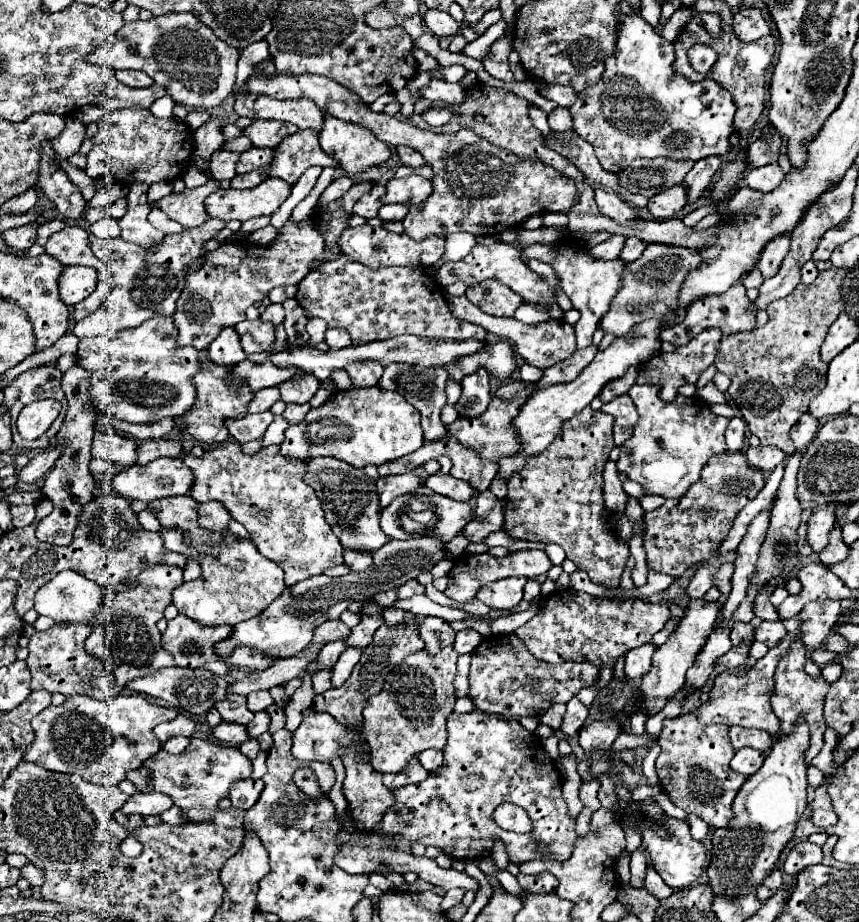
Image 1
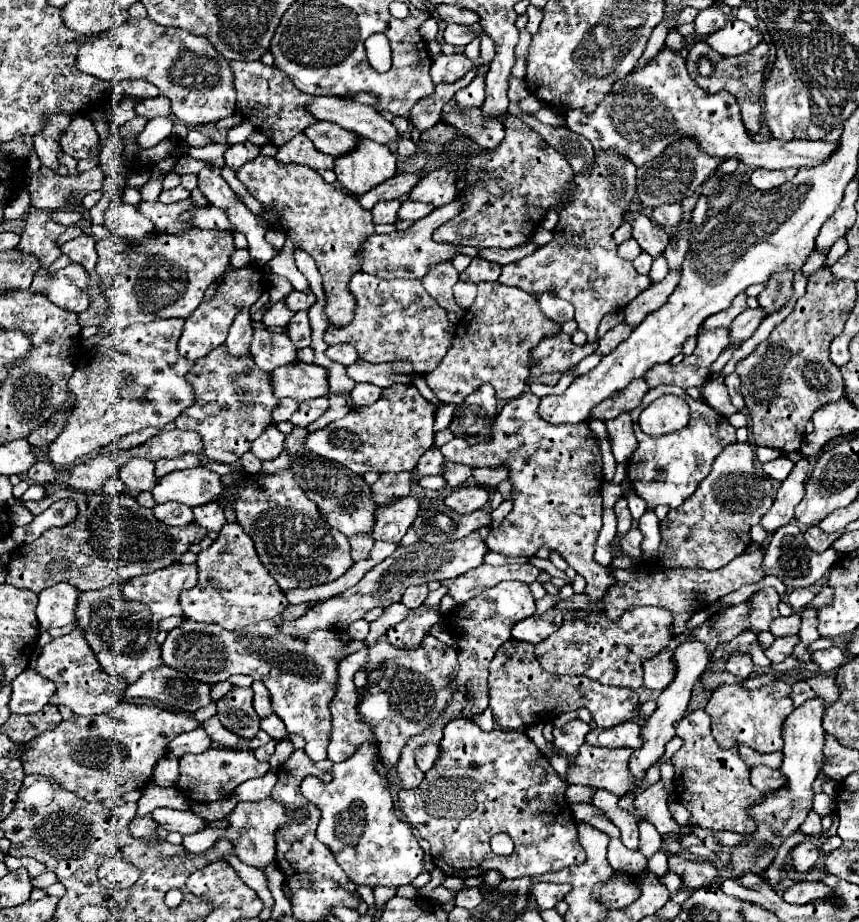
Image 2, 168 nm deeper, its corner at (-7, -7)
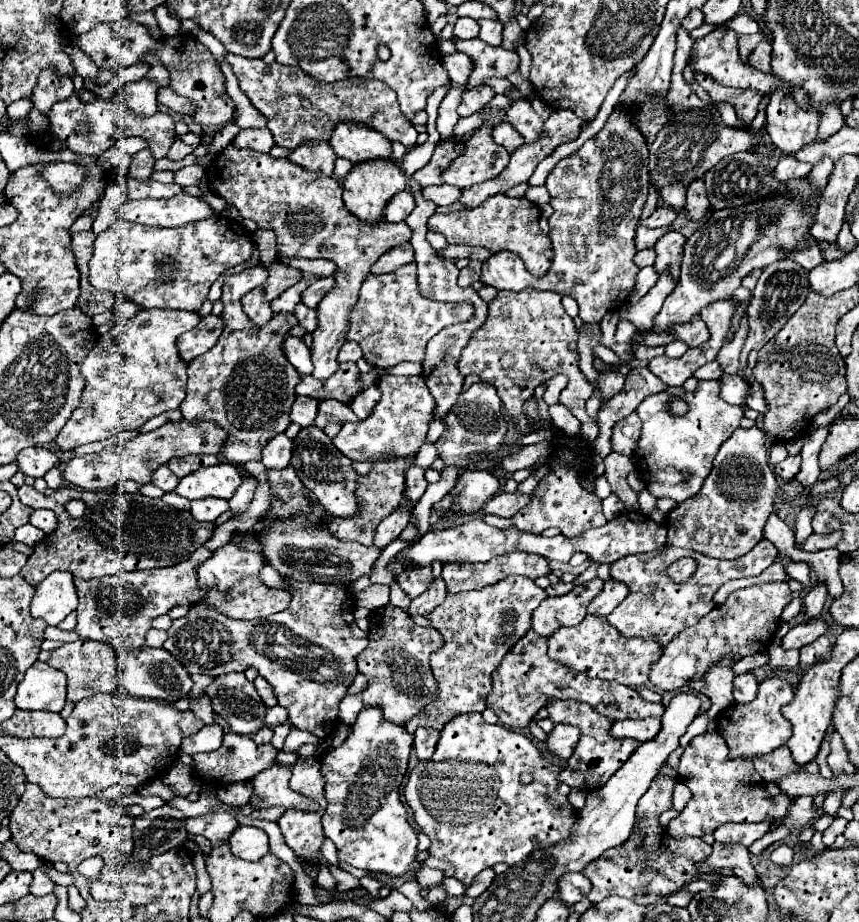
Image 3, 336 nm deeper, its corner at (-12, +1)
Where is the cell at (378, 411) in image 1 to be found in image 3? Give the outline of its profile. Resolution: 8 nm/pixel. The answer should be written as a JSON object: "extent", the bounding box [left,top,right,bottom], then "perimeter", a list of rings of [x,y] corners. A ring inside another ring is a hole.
{"extent":[333,376,435,462],"perimeter":[[[381,376],[377,388],[383,392],[379,404],[373,408],[371,416],[359,422],[345,422],[339,434],[333,438],[337,450],[355,462],[377,462],[377,460],[397,460],[413,458],[425,444],[429,422],[433,420],[435,400],[425,388],[421,376]]]}

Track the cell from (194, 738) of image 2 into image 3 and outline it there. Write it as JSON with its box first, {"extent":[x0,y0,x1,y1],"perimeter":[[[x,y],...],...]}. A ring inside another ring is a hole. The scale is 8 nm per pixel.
{"extent":[181,724,223,754],"perimeter":[[[219,724],[203,726],[199,732],[183,738],[181,754],[197,754],[197,752],[211,752],[221,746],[223,728]]]}

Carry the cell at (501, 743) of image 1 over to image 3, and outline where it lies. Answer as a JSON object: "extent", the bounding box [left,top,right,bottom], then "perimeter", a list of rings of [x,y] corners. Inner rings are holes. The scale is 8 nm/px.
{"extent":[403,714,577,886],"perimeter":[[[459,714],[449,720],[441,730],[433,760],[417,764],[403,790],[419,830],[431,840],[431,856],[425,864],[429,868],[439,868],[445,876],[453,876],[469,886],[481,870],[491,868],[497,862],[513,866],[527,860],[535,850],[531,842],[533,836],[539,838],[543,848],[551,848],[561,840],[571,838],[571,830],[577,824],[577,812],[567,800],[571,788],[559,780],[561,768],[561,762],[537,748],[531,738],[503,728],[501,724],[487,724],[481,714]],[[523,772],[533,776],[531,784],[521,784],[519,778]]]}

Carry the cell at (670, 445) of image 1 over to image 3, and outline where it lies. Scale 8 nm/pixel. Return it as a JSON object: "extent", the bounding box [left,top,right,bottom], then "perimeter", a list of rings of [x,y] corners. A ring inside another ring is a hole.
{"extent":[633,380,743,502],"perimeter":[[[701,380],[693,392],[685,392],[683,388],[667,388],[665,392],[645,398],[637,406],[637,414],[643,422],[643,428],[639,446],[633,454],[635,470],[641,472],[641,476],[647,480],[647,490],[655,498],[683,502],[701,490],[705,478],[711,472],[711,462],[719,446],[739,428],[743,408],[731,406],[719,398],[717,380]],[[671,396],[681,396],[689,404],[689,412],[685,416],[673,418],[667,414],[667,400]]]}

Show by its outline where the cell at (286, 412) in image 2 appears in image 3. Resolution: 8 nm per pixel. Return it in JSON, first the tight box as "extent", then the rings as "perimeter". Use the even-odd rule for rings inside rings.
{"extent":[291,396,317,426],"perimeter":[[[297,396],[293,406],[291,406],[291,420],[297,422],[299,426],[311,426],[313,424],[313,416],[317,416],[317,400],[307,398],[307,396]]]}

